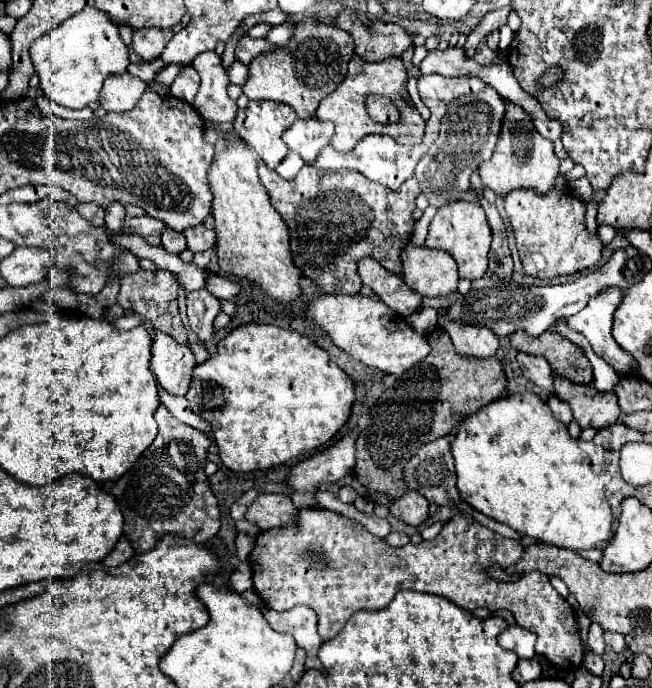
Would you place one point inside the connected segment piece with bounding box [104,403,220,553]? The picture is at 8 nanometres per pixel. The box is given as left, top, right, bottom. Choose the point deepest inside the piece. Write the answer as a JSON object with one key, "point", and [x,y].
{"point":[167,491]}

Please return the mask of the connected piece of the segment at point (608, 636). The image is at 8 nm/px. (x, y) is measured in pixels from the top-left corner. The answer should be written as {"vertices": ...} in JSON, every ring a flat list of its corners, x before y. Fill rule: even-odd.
{"vertices":[[606,631,604,632,604,640,606,646,609,649,612,649,612,651,614,652,620,651,624,653,626,660,628,661,628,663,630,663,630,666,632,667,634,655,627,647,624,641,624,636,622,634]]}

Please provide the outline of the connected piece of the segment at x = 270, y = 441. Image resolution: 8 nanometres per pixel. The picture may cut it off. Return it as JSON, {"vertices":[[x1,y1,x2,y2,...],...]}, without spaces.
{"vertices":[[248,323,234,329,218,343,216,357,196,365,186,399,190,401,194,413,212,423,214,439,224,465,230,471,248,473,282,465,292,457,308,455,324,447,350,419,356,395,354,381,308,337,276,325]]}

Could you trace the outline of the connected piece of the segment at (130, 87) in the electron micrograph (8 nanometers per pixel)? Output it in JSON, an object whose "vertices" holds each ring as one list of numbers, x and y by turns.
{"vertices":[[120,73,106,77,106,85,102,85,100,93,100,105,106,111,122,113,136,107,144,91,148,89,148,83,132,73]]}

